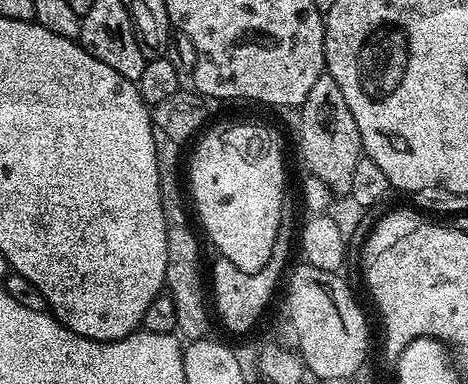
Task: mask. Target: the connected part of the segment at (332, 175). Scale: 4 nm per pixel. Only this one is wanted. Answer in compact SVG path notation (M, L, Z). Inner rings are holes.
M323 75L316 79L312 91L308 91L308 99L300 107L302 113L298 117L298 149L302 152L302 161L307 165L309 176L322 180L334 195L349 194L352 187L352 170L363 157L360 127L356 127L356 119L352 119L352 111L348 111L348 103L344 100L336 79Z

